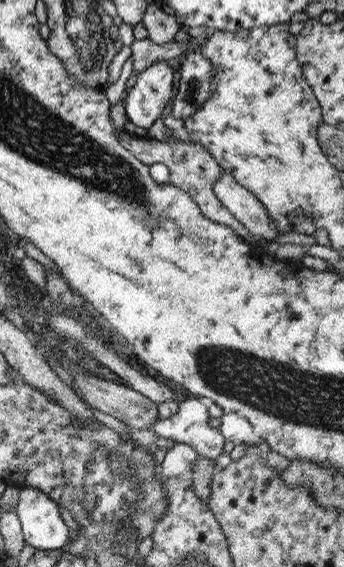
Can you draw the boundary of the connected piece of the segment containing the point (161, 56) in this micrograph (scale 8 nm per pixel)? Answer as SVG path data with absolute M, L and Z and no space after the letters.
M147 38L142 40L134 39L129 46L132 58L132 70L138 75L145 68L160 60L169 60L178 56L181 52L185 52L186 47L189 45L188 40L178 42L171 40L164 44L154 44Z

